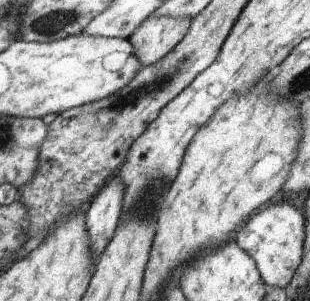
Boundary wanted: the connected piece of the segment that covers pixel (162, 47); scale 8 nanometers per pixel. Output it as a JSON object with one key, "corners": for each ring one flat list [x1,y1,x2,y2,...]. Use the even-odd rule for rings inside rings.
{"corners":[[150,16,129,37,141,67,158,61,172,51,188,33,193,17]]}

